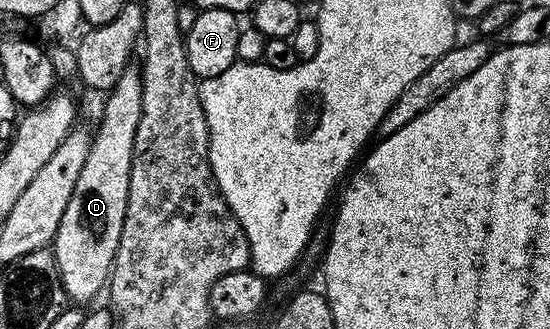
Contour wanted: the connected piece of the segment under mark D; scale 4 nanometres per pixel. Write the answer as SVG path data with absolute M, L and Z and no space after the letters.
M131 63L117 79L116 85L106 94L107 102L103 105L103 118L99 121L99 130L94 130L91 138L91 150L85 159L85 167L81 167L81 175L77 175L77 187L73 187L69 207L65 207L65 215L61 215L61 223L57 227L57 235L53 242L55 262L59 268L61 283L65 287L67 296L75 303L91 301L102 289L104 292L115 263L117 247L121 239L121 227L127 218L133 139L137 135L137 123L141 121L142 78L140 66Z

